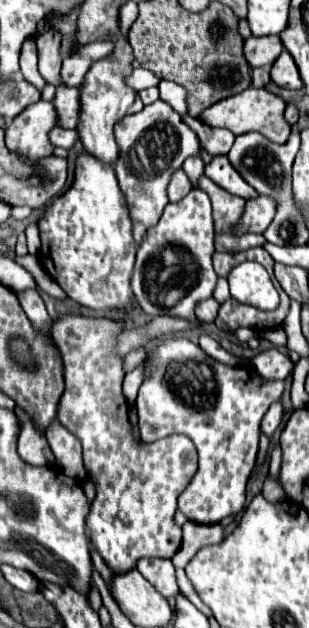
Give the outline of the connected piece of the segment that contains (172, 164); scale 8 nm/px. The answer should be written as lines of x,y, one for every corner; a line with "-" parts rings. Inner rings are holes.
157,100
145,106
141,112
123,118
119,126
115,126
115,138
119,138
119,146
123,154
115,166
115,174
119,180
119,188
123,190
127,204
131,208
133,234
139,244
149,226
153,226
161,214
167,200
167,182
171,174
185,162
187,156
199,154
201,144
197,134
181,120
181,116
163,100

